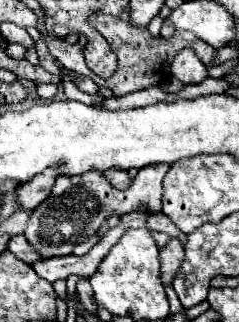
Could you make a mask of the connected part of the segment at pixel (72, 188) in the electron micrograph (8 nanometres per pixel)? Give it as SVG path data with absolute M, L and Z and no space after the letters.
M151 165L143 167L133 183L121 191L113 187L105 175L97 175L97 171L91 171L89 175L83 175L81 179L57 179L49 197L39 203L27 221L25 237L29 245L39 253L39 259L51 259L61 255L71 255L73 247L89 239L93 233L99 231L99 227L109 217L123 217L127 213L139 211L141 207L147 213L159 213L161 211L161 197L163 197L163 177L169 171L169 165Z

